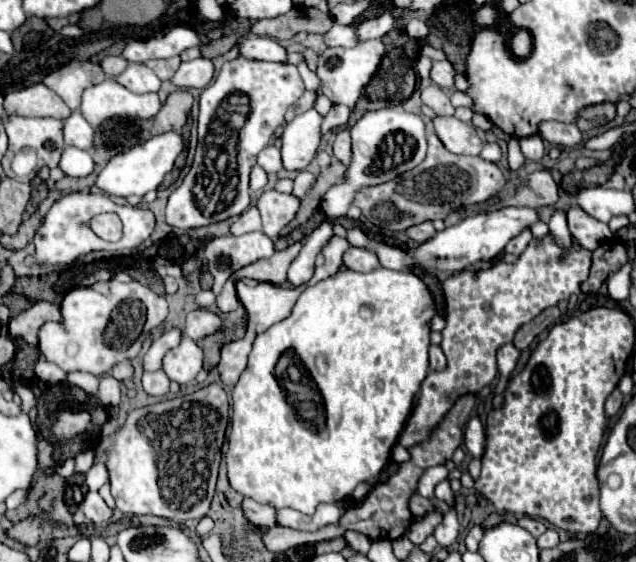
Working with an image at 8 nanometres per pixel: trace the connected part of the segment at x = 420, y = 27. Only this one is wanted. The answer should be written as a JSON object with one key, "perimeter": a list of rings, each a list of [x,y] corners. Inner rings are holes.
{"perimeter":[[[412,20],[404,30],[406,30],[406,34],[412,36],[412,38],[424,38],[424,36],[428,36],[430,26],[428,26],[426,22],[422,22],[422,20]]]}

